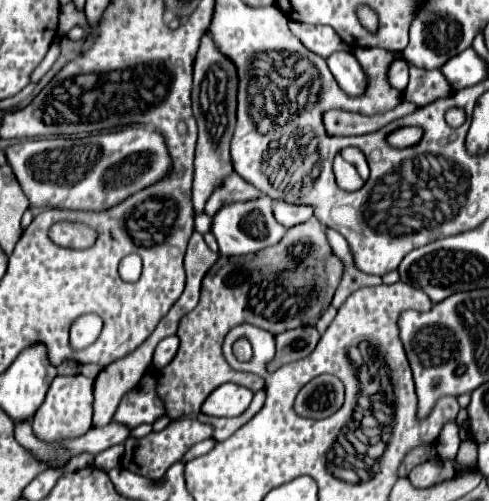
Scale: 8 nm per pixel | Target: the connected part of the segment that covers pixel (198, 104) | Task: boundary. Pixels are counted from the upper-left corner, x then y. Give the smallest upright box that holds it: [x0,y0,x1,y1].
[193,34,237,212]

